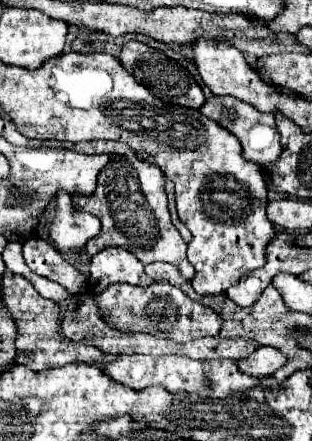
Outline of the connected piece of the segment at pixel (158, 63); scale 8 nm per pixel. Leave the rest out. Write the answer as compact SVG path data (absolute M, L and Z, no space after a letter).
M131 40L121 48L119 60L121 60L123 68L127 68L127 72L131 72L135 78L139 78L141 84L147 86L163 102L185 106L185 108L201 108L203 106L205 96L203 96L203 90L199 88L199 84L195 82L195 78L189 74L187 68L183 68L179 62L171 60L163 52L159 52L155 48L149 48L145 44L141 44L141 42Z

